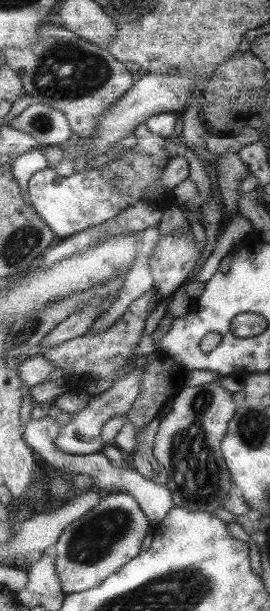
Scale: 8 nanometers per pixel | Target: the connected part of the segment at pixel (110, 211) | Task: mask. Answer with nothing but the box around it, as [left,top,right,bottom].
[28,124,171,239]

